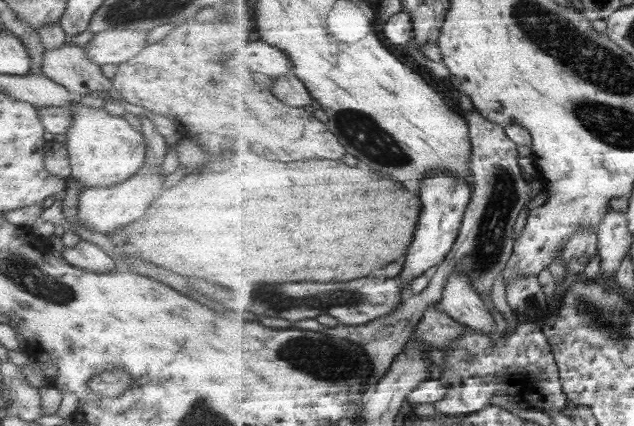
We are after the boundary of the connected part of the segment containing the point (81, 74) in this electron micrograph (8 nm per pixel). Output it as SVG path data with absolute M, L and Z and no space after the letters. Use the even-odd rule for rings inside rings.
M66 42L53 50L44 50L40 70L41 74L66 88L75 97L103 90L112 92L110 80L103 76L96 64L89 62L78 45Z

